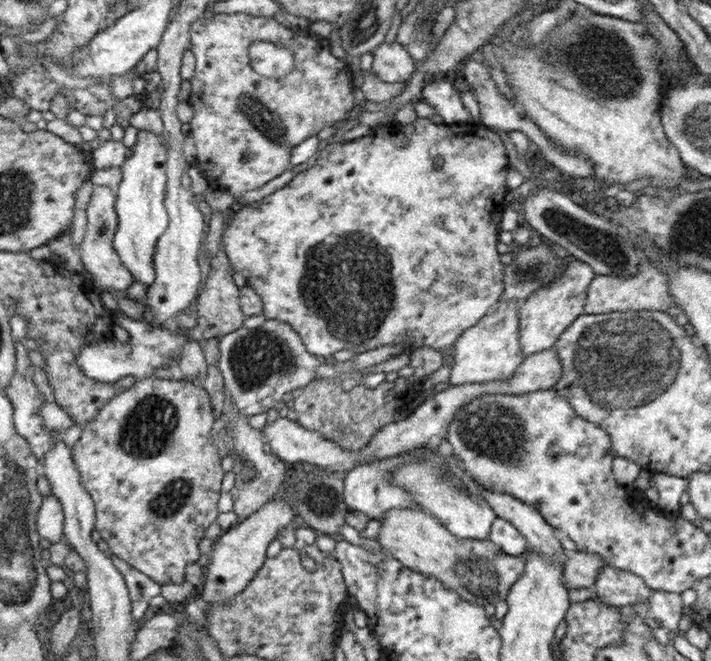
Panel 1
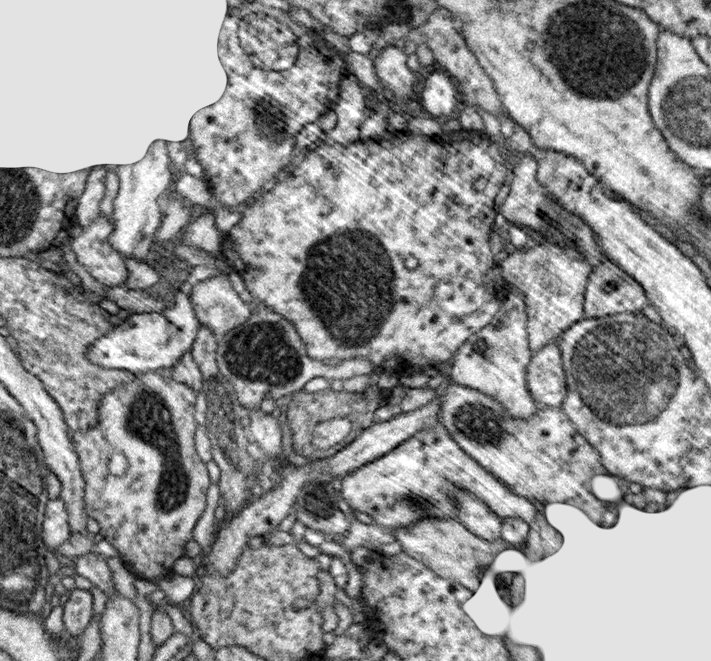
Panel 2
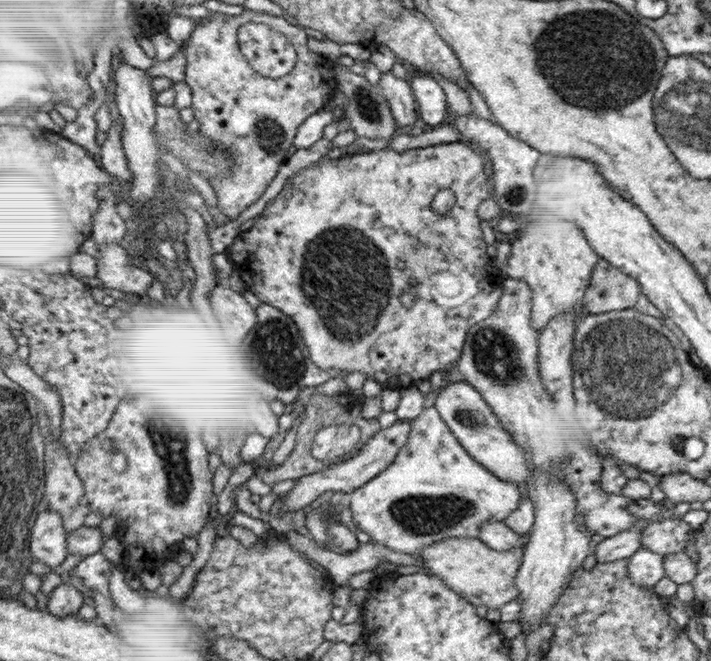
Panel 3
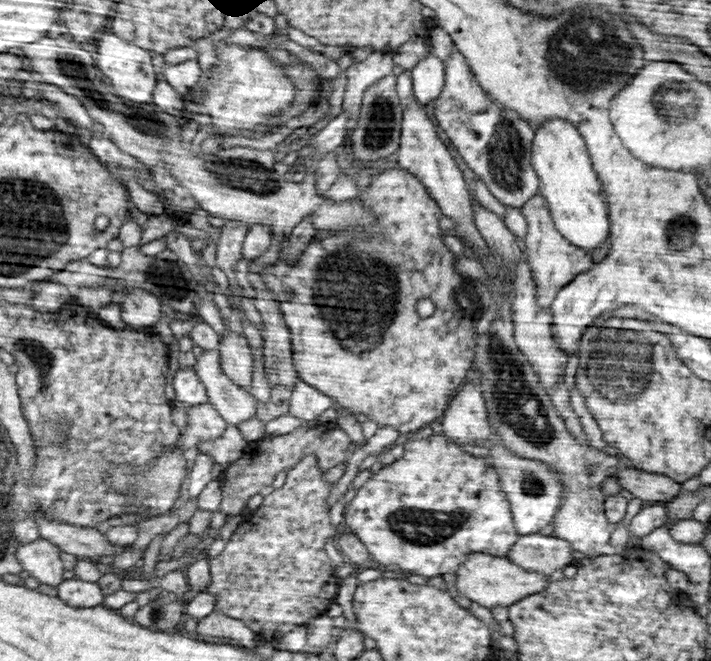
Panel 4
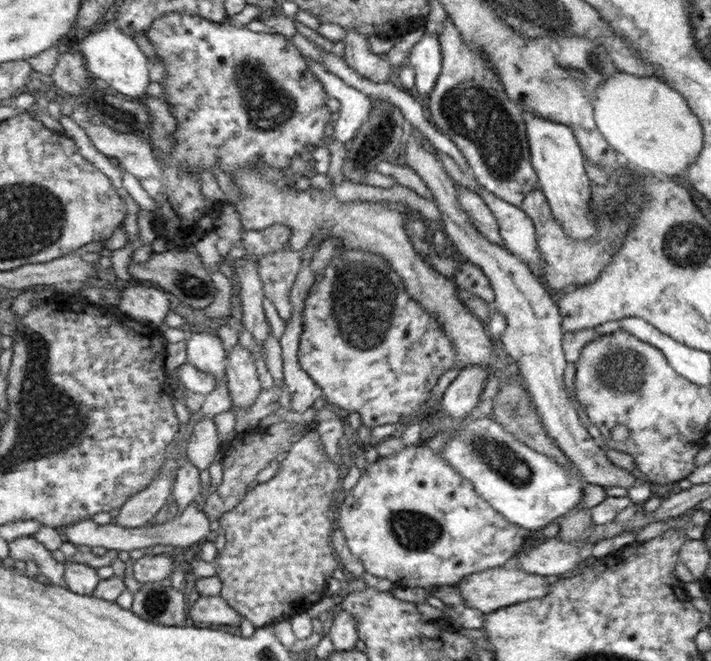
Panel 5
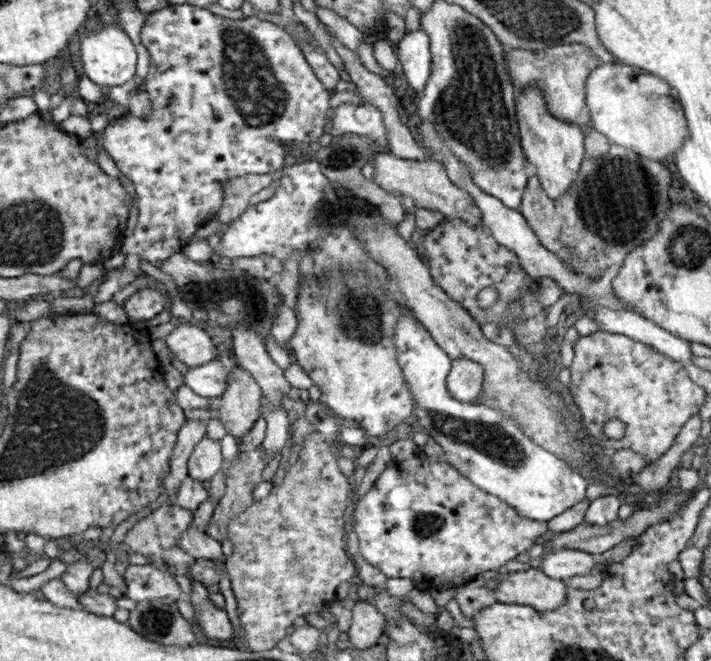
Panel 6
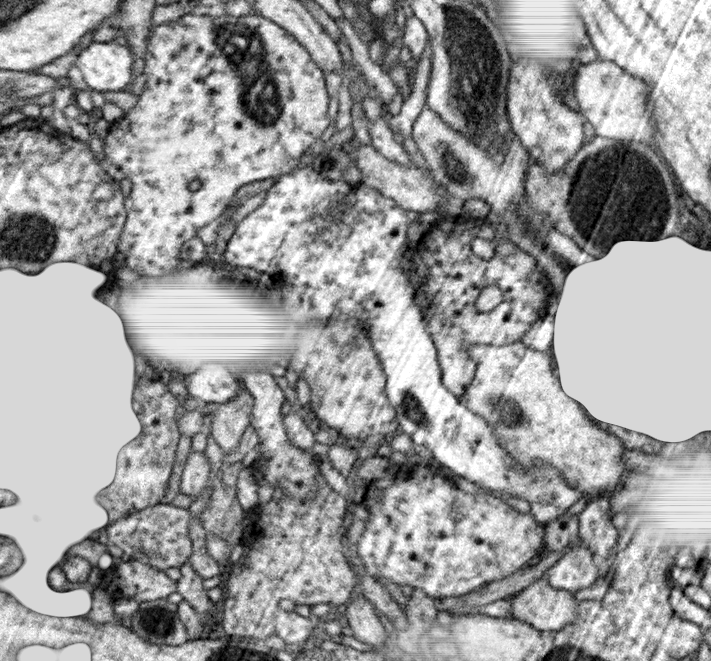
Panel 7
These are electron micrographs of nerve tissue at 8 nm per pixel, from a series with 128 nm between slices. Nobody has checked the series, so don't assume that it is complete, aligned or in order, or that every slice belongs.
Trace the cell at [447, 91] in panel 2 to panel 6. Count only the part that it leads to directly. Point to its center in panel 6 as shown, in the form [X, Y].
[412, 53]

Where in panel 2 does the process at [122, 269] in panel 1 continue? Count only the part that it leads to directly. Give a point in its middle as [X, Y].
[91, 243]

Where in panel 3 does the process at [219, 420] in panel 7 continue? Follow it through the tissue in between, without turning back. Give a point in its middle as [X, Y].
[235, 314]

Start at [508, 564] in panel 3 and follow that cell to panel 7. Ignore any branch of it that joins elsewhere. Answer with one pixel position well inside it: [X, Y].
[545, 609]

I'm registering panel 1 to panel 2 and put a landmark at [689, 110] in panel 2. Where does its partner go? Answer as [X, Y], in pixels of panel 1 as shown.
[696, 123]

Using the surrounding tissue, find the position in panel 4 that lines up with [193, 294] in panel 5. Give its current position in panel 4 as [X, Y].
[184, 299]

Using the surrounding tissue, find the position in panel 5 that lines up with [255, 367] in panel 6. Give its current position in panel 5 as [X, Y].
[260, 370]

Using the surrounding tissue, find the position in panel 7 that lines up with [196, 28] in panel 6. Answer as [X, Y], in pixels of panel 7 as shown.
[201, 31]

